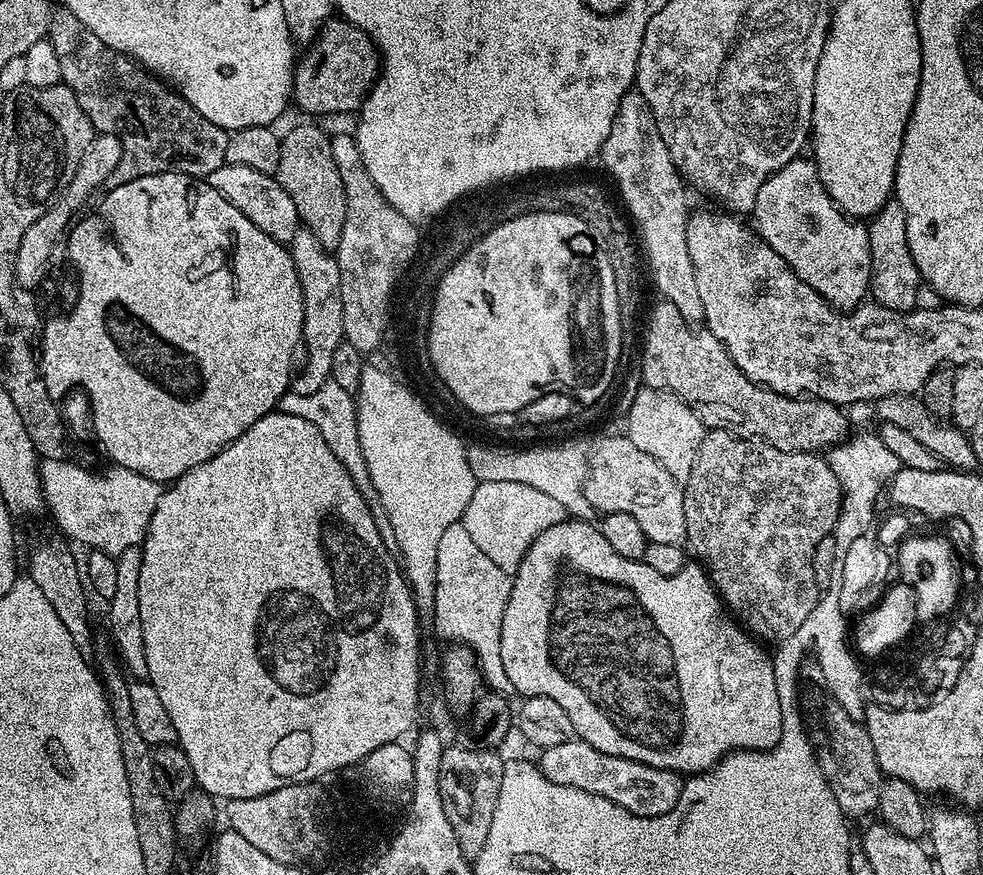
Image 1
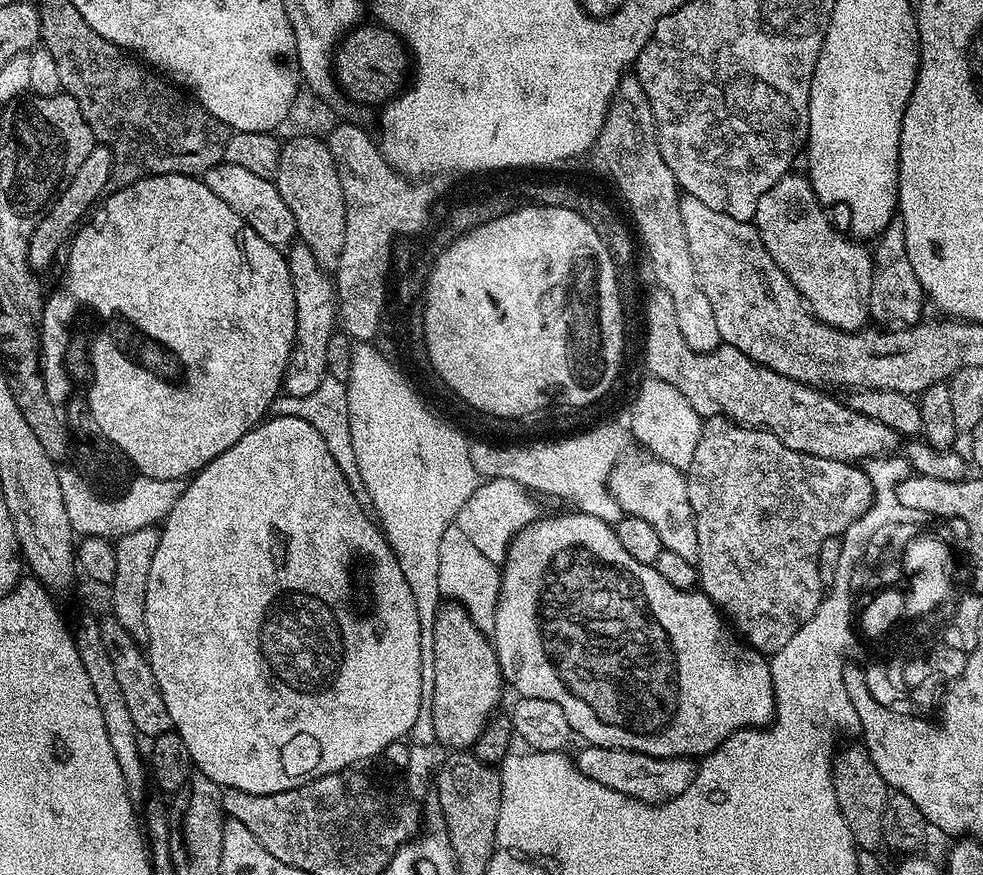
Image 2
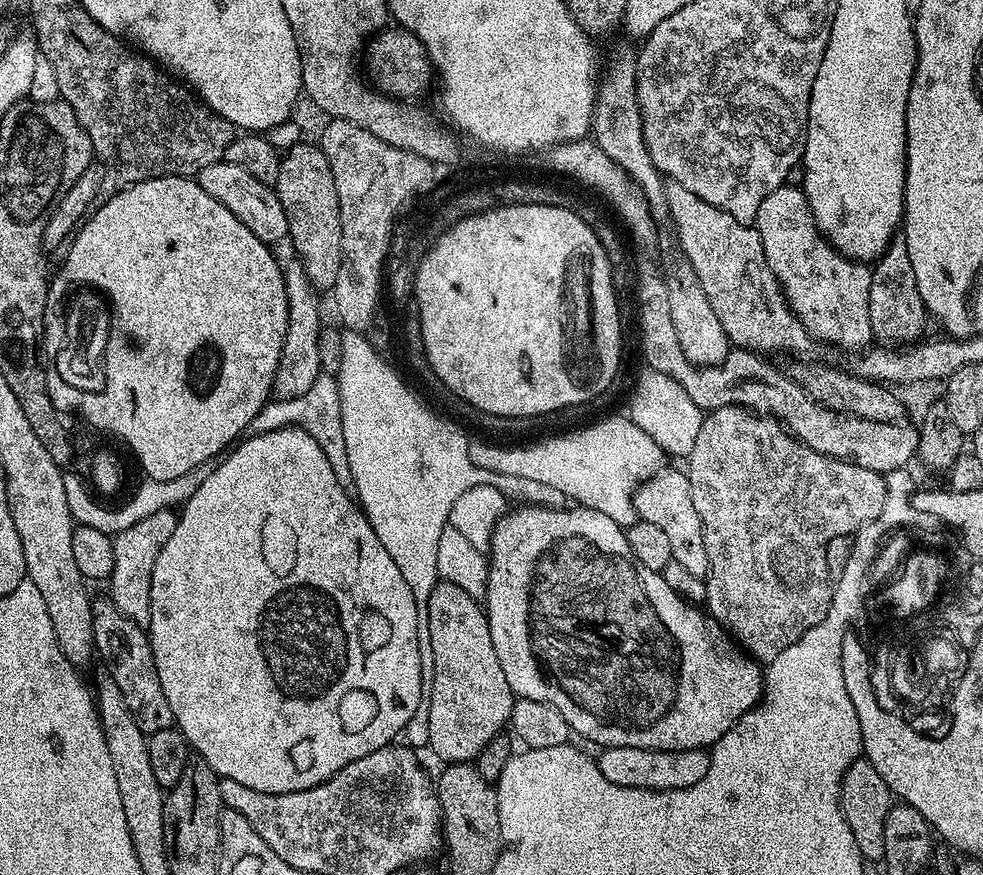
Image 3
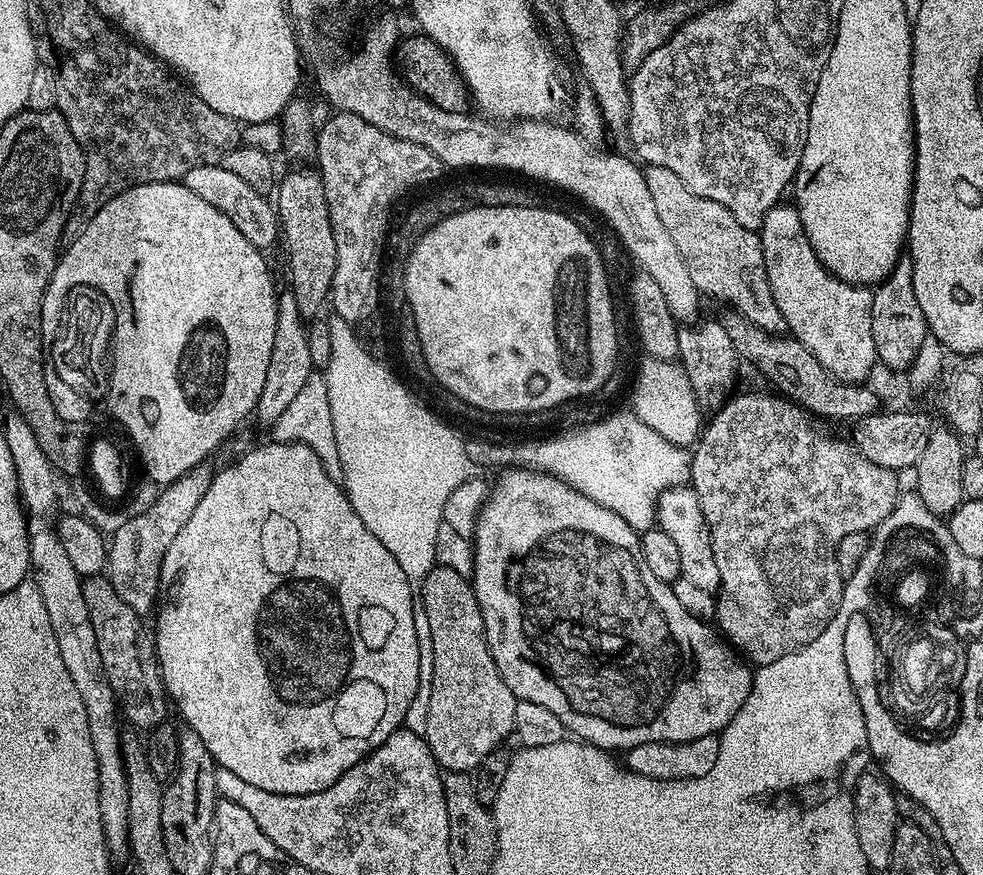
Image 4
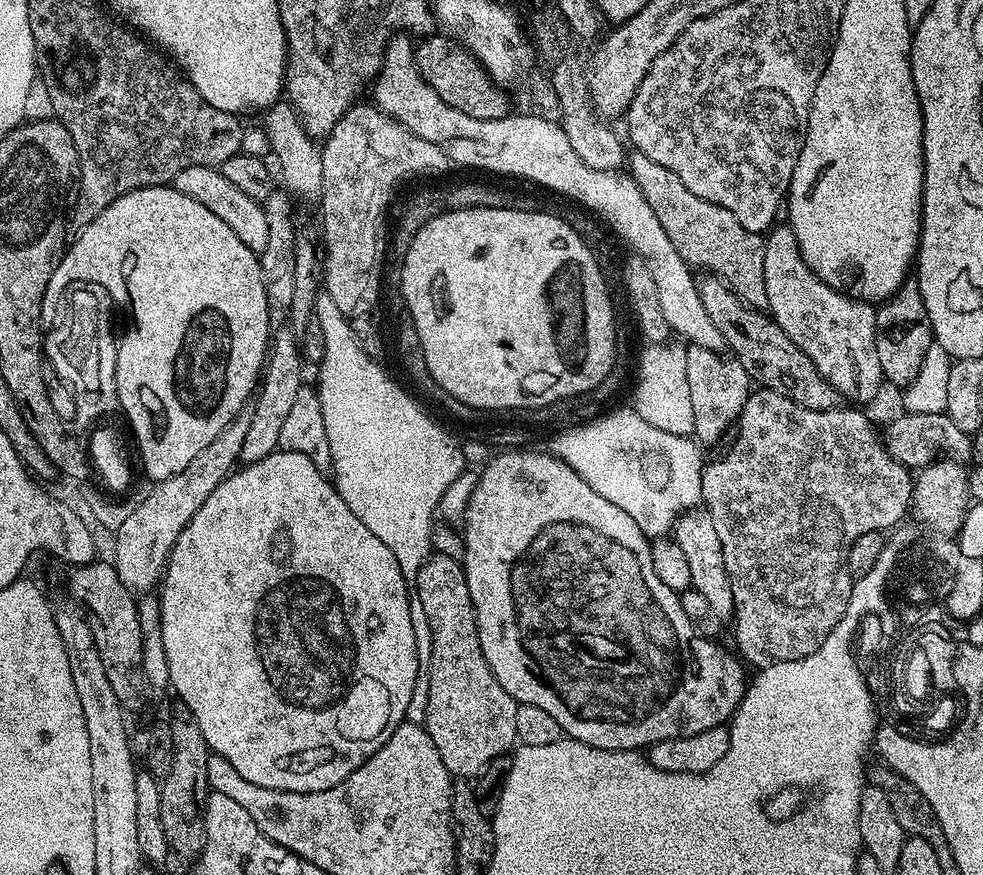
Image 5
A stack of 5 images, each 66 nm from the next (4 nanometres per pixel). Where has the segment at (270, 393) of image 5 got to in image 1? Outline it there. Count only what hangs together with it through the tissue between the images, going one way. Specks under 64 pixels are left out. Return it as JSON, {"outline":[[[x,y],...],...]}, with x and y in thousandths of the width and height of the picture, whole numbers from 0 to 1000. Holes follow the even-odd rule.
{"outline":[[[307,258],[303,267],[299,267],[295,287],[299,295],[299,309],[303,309],[303,318],[307,327],[307,341],[309,342],[309,382],[307,385],[307,411],[309,417],[304,417],[299,433],[295,440],[296,447],[303,450],[319,450],[319,446],[328,446],[328,441],[337,434],[337,418],[339,417],[340,400],[350,387],[350,342],[346,330],[346,305],[341,291],[335,285],[330,283],[328,277],[320,271],[316,262]]]}

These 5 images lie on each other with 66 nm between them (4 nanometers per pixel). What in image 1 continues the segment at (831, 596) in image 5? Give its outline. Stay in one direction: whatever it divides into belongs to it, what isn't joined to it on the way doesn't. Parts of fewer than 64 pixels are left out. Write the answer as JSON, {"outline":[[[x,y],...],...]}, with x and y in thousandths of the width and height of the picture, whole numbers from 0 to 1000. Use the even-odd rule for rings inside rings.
{"outline":[[[726,489],[717,493],[714,510],[710,510],[706,533],[695,554],[695,560],[696,582],[698,583],[698,610],[700,611],[699,625],[701,627],[704,625],[708,630],[709,638],[707,637],[707,639],[720,655],[721,663],[723,663],[728,675],[731,677],[732,683],[737,687],[742,701],[766,728],[772,729],[774,733],[786,731],[786,734],[792,734],[804,729],[804,725],[808,725],[808,720],[812,720],[812,715],[816,715],[816,711],[820,711],[824,697],[828,697],[828,693],[834,687],[836,674],[828,661],[828,642],[826,641],[828,629],[832,624],[832,619],[836,619],[836,615],[847,611],[850,598],[854,594],[857,561],[854,549],[841,525],[829,517],[791,514],[787,510],[777,506],[776,503],[758,503],[757,499],[749,498],[746,494]]]}

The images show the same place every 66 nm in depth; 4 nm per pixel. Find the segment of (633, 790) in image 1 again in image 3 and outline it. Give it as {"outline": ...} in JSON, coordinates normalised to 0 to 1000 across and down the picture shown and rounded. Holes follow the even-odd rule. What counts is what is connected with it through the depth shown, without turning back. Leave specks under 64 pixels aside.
{"outline":[[[625,853],[614,855],[608,864],[608,872],[616,894],[625,894],[625,898],[652,901],[653,903],[690,903],[698,898],[706,898],[706,894],[714,894],[718,889],[718,880],[722,880],[723,863],[715,855],[706,857],[661,857],[645,853]]]}

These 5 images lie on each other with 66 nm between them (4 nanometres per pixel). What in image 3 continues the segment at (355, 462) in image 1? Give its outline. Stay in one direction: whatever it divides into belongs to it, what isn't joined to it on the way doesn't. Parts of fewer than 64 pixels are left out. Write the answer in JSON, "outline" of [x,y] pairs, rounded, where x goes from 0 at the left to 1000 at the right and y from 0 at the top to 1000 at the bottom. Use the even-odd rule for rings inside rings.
{"outline":[[[327,427],[311,446],[311,450],[303,450],[303,455],[290,457],[278,456],[269,463],[262,473],[258,473],[255,497],[275,496],[275,491],[288,489],[306,489],[315,496],[328,510],[328,519],[336,523],[336,533],[340,533],[340,542],[344,542],[344,551],[350,558],[360,559],[360,546],[356,542],[356,523],[352,523],[352,499],[348,496],[348,459],[344,450],[344,437],[341,430]]]}

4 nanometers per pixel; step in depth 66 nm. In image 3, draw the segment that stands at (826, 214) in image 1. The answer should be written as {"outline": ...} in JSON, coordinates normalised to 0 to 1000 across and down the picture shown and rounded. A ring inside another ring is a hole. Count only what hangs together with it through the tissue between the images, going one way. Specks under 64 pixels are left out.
{"outline":[[[799,213],[787,217],[787,222],[779,222],[779,231],[771,235],[767,259],[775,272],[779,299],[783,299],[783,309],[787,309],[795,329],[798,330],[802,351],[814,365],[827,390],[839,389],[840,392],[847,393],[850,398],[860,398],[863,402],[869,401],[870,398],[882,399],[889,389],[883,349],[887,306],[882,301],[863,296],[843,277],[828,254],[828,245],[824,240],[817,214]]]}

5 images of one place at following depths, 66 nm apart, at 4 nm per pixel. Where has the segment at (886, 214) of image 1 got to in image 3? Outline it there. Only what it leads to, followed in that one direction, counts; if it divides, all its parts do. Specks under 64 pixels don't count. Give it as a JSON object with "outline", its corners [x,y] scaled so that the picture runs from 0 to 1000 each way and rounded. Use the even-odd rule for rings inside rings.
{"outline":[[[919,267],[908,270],[903,285],[890,298],[883,333],[883,349],[885,373],[892,390],[908,389],[908,394],[923,395],[933,392],[941,383],[942,353],[938,336],[934,336],[934,321],[930,319],[930,304],[926,299],[926,289],[922,287],[922,272]]]}

